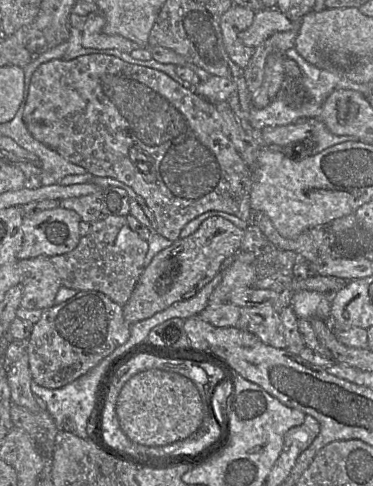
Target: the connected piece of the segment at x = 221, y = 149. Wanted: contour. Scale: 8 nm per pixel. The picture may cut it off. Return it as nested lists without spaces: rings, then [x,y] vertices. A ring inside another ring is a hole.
[[[88,54],[79,56],[70,61],[65,61],[63,59],[51,60],[42,64],[31,77],[29,93],[23,111],[23,121],[25,125],[31,122],[37,122],[51,128],[59,138],[59,143],[56,145],[56,149],[52,149],[68,162],[81,166],[94,177],[113,178],[132,188],[145,200],[146,205],[152,211],[157,224],[156,233],[166,239],[175,242],[180,239],[182,229],[191,220],[205,212],[222,211],[235,215],[247,223],[240,251],[259,254],[261,251],[269,248],[270,244],[263,232],[259,227],[252,223],[252,209],[250,205],[250,193],[252,187],[251,170],[245,164],[231,140],[223,133],[220,117],[215,105],[207,99],[197,95],[193,90],[184,88],[164,72],[149,67],[133,65],[115,56],[106,54]],[[137,150],[143,150],[152,161],[152,171],[155,173],[155,182],[153,184],[148,184],[144,180],[142,171],[136,166],[136,161],[145,164],[143,160],[136,160]]]

